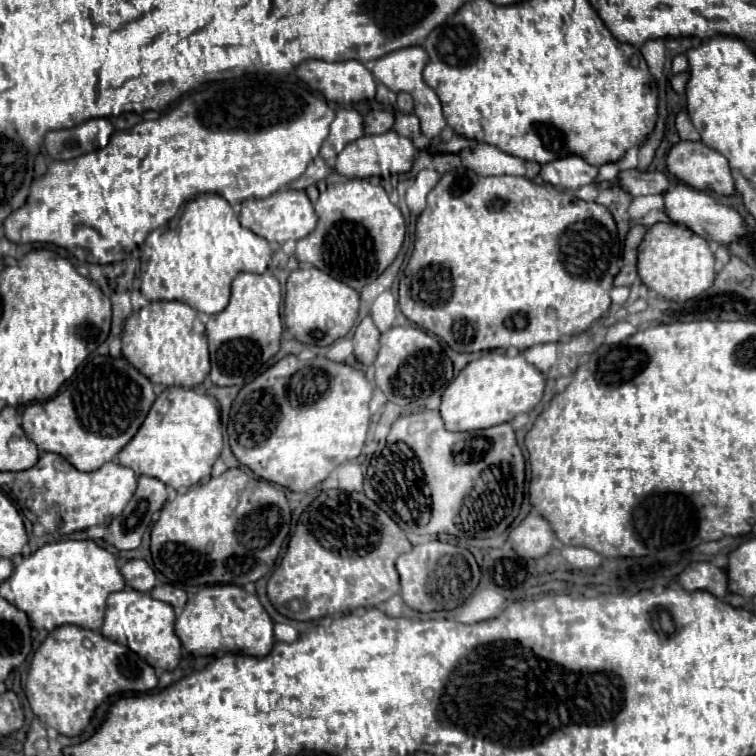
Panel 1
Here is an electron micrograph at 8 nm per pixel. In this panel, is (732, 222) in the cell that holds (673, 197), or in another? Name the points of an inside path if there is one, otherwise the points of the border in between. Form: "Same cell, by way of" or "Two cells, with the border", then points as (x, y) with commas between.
Same cell, by way of (683, 193), (703, 212)

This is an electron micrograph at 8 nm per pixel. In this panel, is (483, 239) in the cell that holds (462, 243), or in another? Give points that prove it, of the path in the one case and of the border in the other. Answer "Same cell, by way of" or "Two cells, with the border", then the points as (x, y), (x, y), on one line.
Same cell, by way of (469, 232)

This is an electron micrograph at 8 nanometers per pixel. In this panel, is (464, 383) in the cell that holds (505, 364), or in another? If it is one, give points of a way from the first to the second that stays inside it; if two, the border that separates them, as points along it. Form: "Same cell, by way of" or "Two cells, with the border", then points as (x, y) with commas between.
Same cell, by way of (501, 366)

